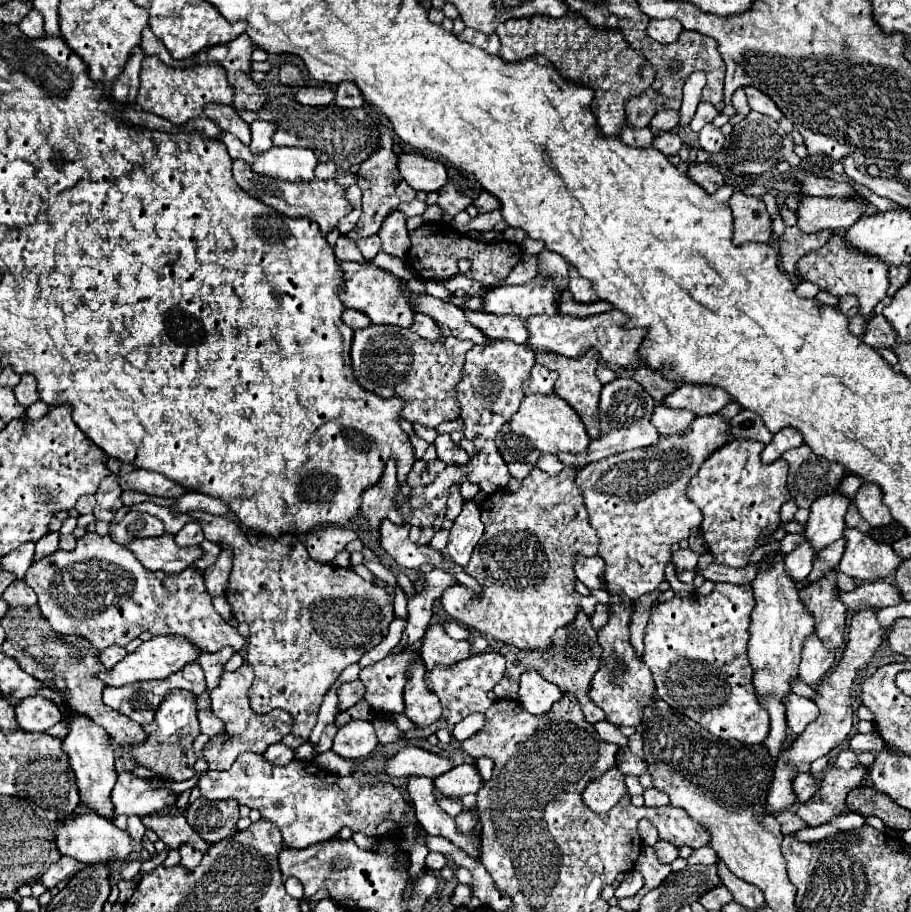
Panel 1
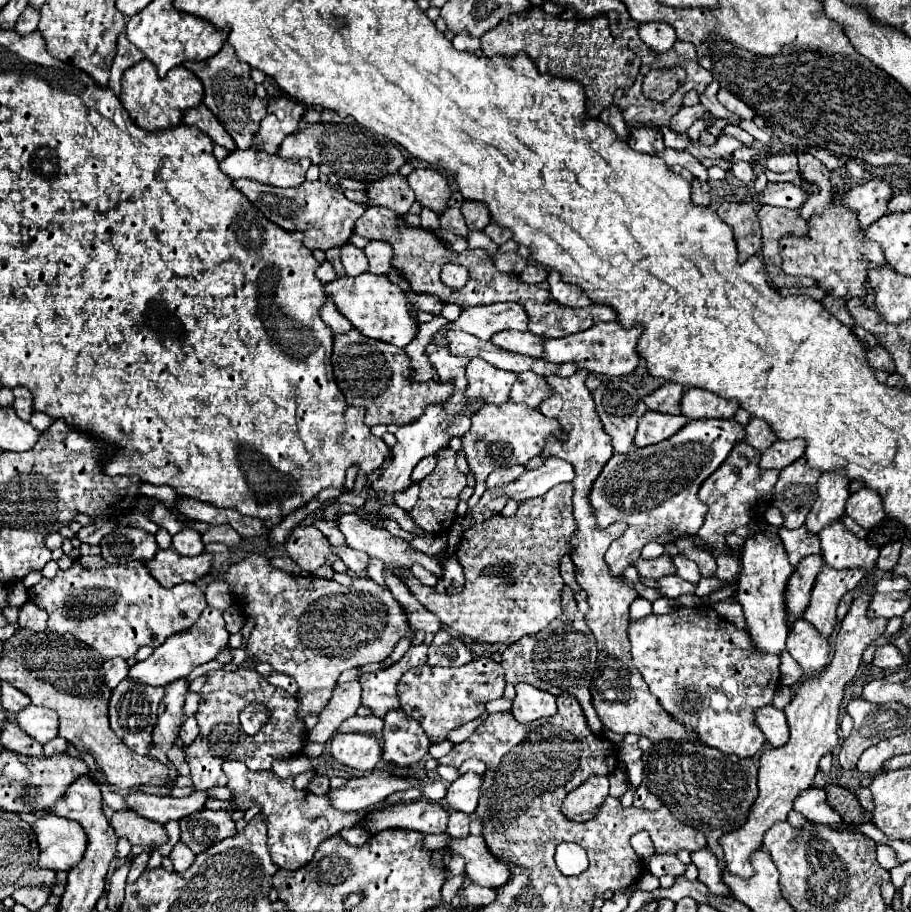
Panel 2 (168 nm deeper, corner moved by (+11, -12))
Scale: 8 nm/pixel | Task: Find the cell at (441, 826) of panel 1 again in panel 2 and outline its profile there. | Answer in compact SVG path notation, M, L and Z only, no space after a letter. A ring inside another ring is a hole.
M467 836L459 840L451 840L449 854L463 854L467 860L467 874L473 884L489 886L489 888L501 888L511 878L511 868L507 862L501 862L491 854L491 850L485 844L483 836Z

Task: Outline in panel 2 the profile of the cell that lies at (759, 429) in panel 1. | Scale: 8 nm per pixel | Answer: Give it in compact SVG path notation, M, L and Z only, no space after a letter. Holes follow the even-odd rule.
M753 418L747 426L745 426L745 430L747 430L747 438L745 438L745 442L749 442L753 448L757 448L759 452L763 452L763 450L767 450L775 440L777 440L777 434L771 430L771 426L765 422L765 420L761 420L761 418Z

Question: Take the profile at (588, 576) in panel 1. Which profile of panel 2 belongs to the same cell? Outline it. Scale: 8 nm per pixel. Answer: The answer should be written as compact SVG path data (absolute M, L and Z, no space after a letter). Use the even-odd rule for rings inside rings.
M563 556L563 558L561 558L559 572L561 572L563 582L565 582L573 592L579 592L579 590L581 590L581 588L577 586L577 582L575 582L575 566L573 566L573 560L571 560L569 556Z

